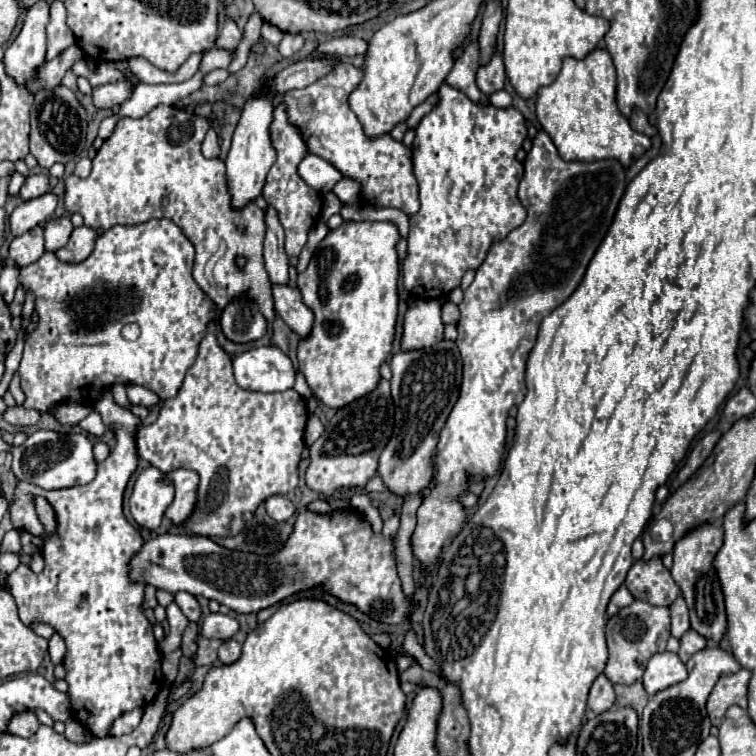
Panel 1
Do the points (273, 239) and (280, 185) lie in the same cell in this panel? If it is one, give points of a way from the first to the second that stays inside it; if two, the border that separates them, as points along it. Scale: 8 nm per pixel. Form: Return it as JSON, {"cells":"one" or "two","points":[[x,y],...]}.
{"cells":"two","points":[[269,207],[274,208],[274,211],[277,212],[277,218],[281,223],[282,231],[284,231],[285,252],[287,253],[287,256],[290,257]]}

